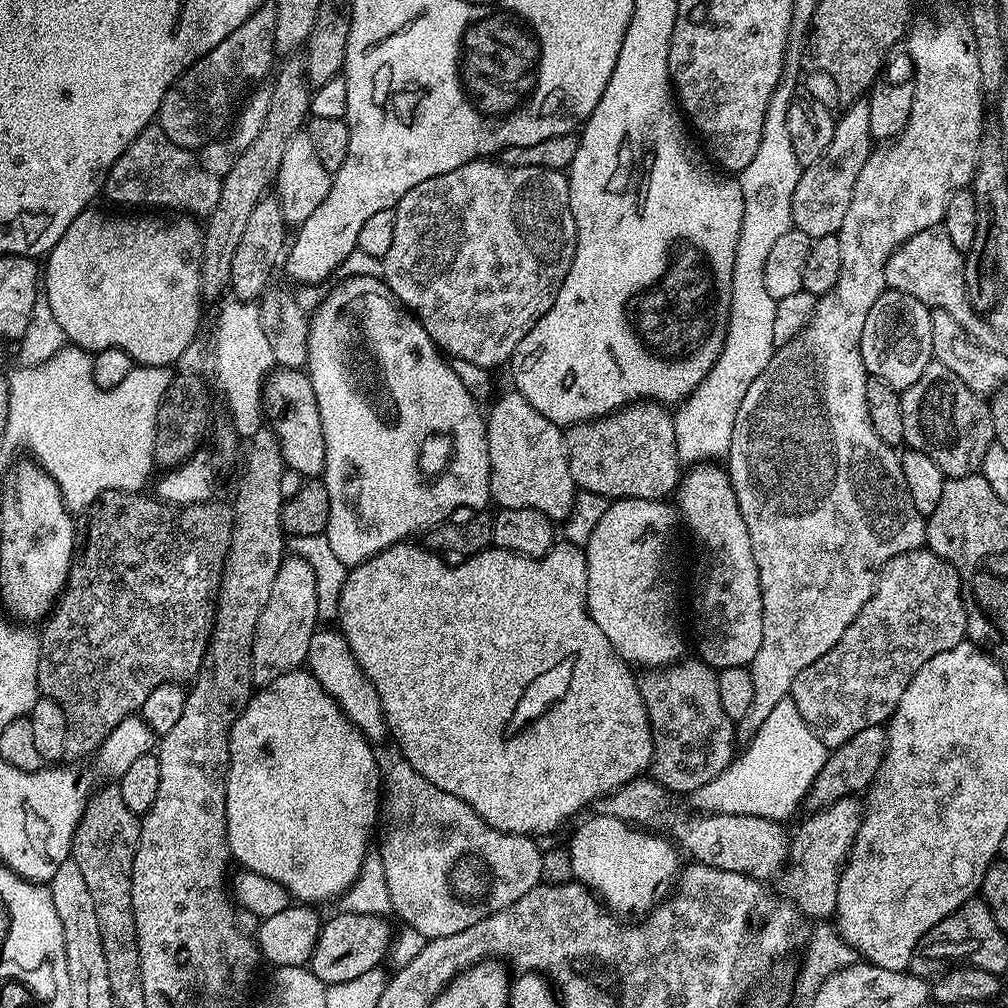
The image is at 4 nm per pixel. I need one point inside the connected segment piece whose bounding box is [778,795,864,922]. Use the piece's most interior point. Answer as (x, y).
(818, 850)

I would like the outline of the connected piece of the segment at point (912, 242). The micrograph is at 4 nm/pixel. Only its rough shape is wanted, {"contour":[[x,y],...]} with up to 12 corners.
{"contour":[[939,227],[902,242],[885,285],[945,312],[974,344],[999,349],[970,306],[965,253]]}

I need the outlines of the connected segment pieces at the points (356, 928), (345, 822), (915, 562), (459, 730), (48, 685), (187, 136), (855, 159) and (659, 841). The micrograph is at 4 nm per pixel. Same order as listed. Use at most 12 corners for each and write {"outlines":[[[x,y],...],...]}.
{"outlines":[[[337,911],[323,921],[312,973],[350,982],[389,955],[382,916]],[[307,670],[234,722],[228,850],[335,901],[374,840],[373,745]],[[894,556],[790,698],[831,750],[965,643],[960,576]],[[391,544],[339,631],[403,763],[541,838],[649,771],[586,558]],[[103,492],[39,633],[93,755],[204,667],[232,504]],[[275,3],[168,87],[158,127],[199,150],[277,63]],[[868,101],[839,113],[794,186],[795,231],[839,233],[873,151]],[[592,814],[570,854],[572,880],[620,918],[670,892],[671,839]]]}

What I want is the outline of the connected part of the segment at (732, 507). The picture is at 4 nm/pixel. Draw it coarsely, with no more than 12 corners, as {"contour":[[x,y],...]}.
{"contour":[[727,471],[674,493],[697,544],[695,655],[747,668],[762,647],[750,534]]}

